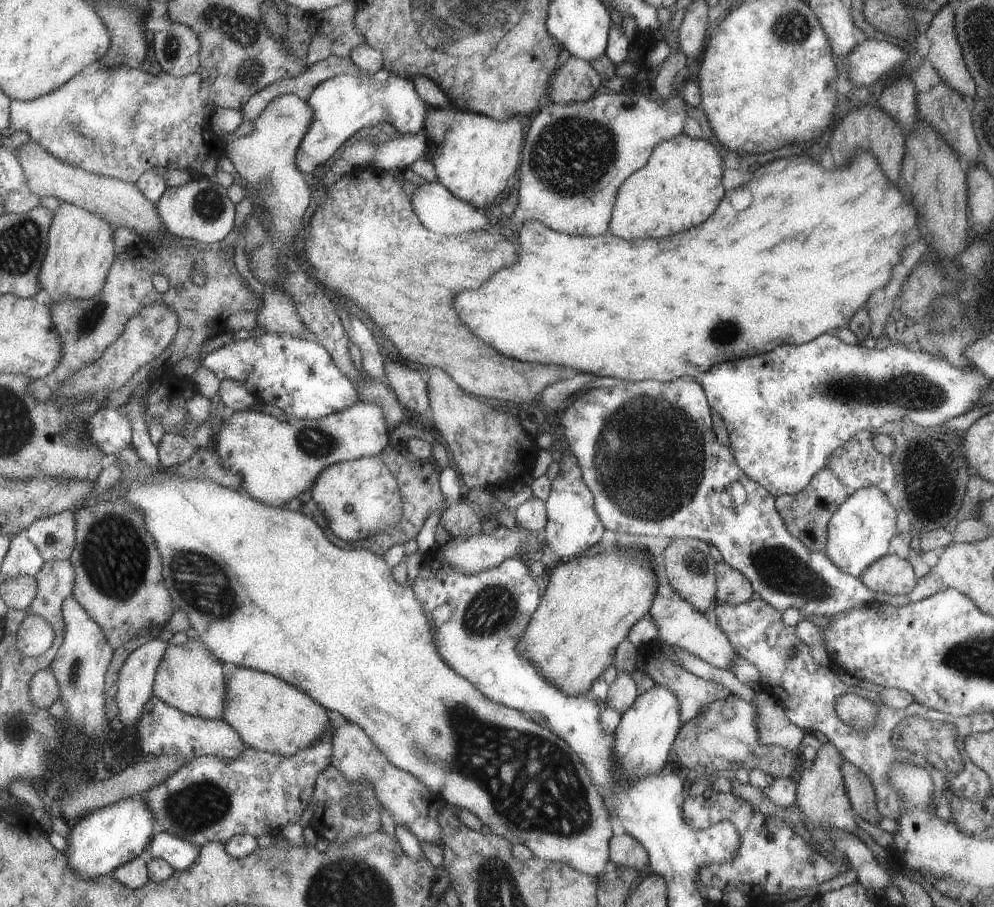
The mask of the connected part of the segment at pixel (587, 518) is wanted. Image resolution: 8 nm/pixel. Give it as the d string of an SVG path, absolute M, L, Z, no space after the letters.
M566 450L558 464L558 473L550 480L550 491L544 500L546 523L543 527L542 540L545 544L547 559L567 558L598 543L604 526L594 509L594 495L582 479L581 467L577 459Z

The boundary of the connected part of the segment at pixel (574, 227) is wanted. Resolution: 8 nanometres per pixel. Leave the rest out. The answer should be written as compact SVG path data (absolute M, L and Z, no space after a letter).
M680 71L672 94L666 99L654 101L638 92L629 95L610 92L593 95L584 101L542 105L526 125L522 164L519 165L518 203L511 214L511 224L518 226L533 220L566 235L603 235L609 226L609 216L613 213L615 198L622 182L646 164L653 146L683 133L687 105L679 96L678 81L684 71Z

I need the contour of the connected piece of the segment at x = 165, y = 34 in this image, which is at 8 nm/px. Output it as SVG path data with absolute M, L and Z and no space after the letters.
M178 22L156 33L154 55L162 70L176 77L184 77L201 70L202 42L198 34L187 25Z

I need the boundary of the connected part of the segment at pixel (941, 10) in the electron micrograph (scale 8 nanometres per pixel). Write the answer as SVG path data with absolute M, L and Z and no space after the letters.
M943 3L935 12L929 26L924 30L924 34L929 41L927 59L931 62L935 72L940 76L941 81L945 81L953 90L956 90L963 98L973 100L978 93L971 73L965 66L962 52L956 39L954 29L954 9L950 3Z

